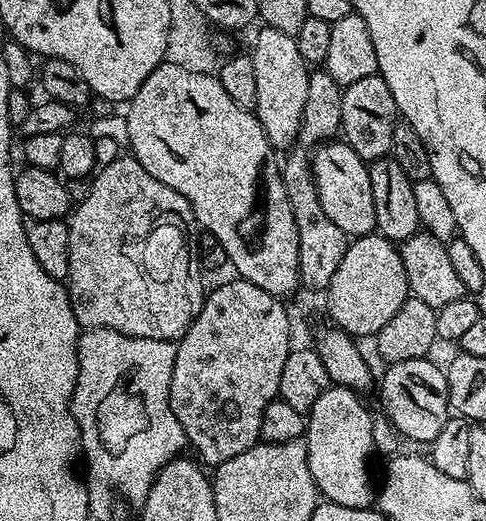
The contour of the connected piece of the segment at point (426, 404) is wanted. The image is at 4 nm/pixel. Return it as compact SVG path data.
M427 357L391 363L385 368L386 372L380 375L382 407L386 410L391 425L404 438L422 445L429 445L452 415L445 370L441 366L437 367L432 360L433 358Z

